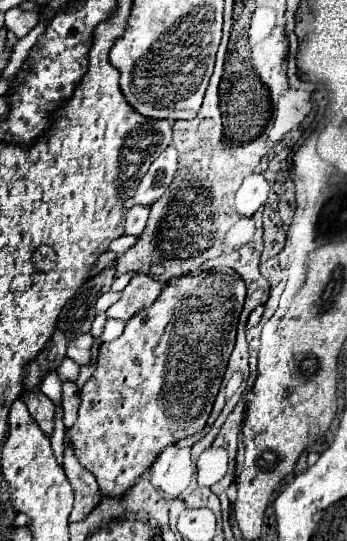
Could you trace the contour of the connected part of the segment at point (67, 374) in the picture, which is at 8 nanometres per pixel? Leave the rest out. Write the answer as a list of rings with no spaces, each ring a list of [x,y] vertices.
[[[66,357],[66,359],[62,361],[62,367],[58,367],[58,377],[60,377],[62,381],[72,381],[72,383],[76,383],[78,375],[80,375],[80,367]]]

